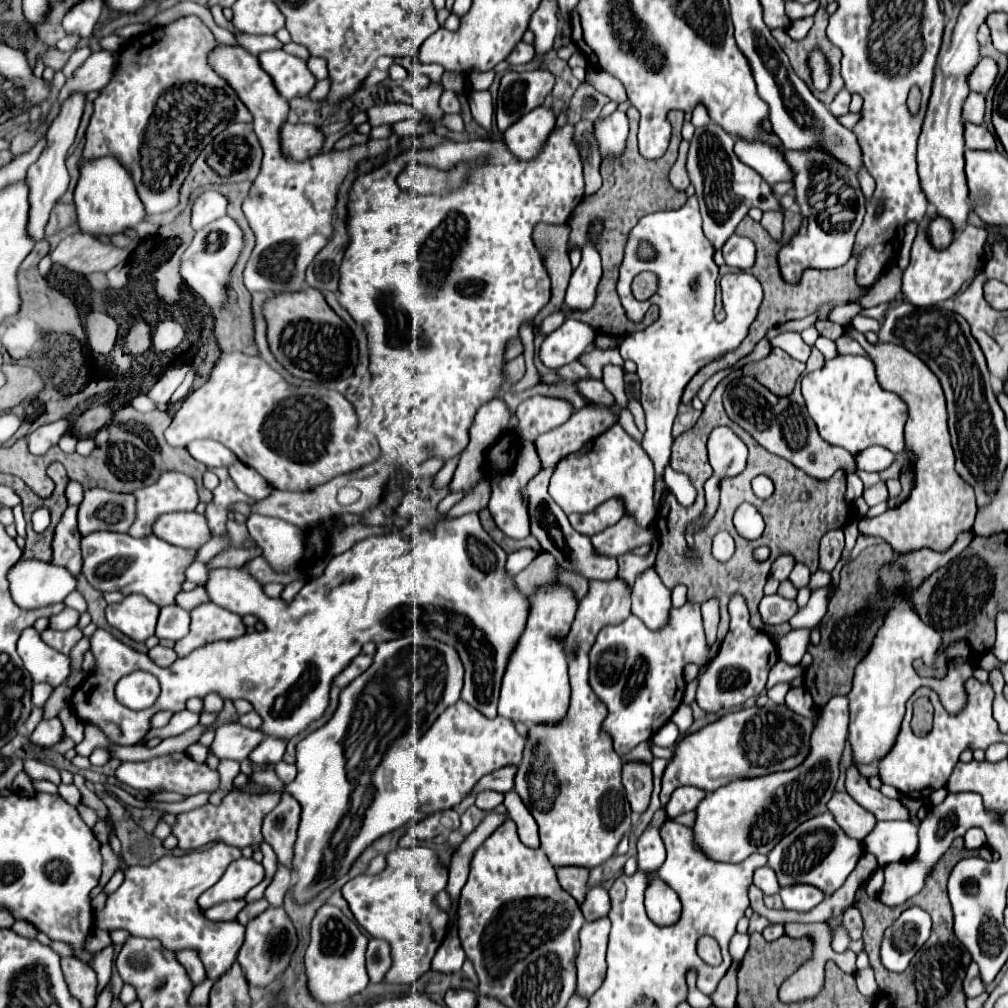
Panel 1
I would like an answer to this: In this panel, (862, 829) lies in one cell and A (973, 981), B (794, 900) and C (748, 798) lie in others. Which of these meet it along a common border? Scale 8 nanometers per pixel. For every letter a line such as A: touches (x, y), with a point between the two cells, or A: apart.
A: apart
B: apart
C: touches (829, 801)

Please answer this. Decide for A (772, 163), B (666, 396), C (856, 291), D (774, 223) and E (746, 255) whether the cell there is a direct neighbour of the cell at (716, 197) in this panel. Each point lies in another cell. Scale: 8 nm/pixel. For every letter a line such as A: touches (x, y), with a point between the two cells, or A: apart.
A: touches (747, 164)
B: touches (702, 224)
C: touches (739, 222)
D: touches (773, 210)
E: touches (727, 240)

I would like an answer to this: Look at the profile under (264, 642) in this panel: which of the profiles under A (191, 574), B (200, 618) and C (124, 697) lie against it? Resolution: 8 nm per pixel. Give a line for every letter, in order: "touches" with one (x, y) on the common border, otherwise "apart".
A: touches (207, 578)
B: touches (211, 642)
C: touches (127, 675)

